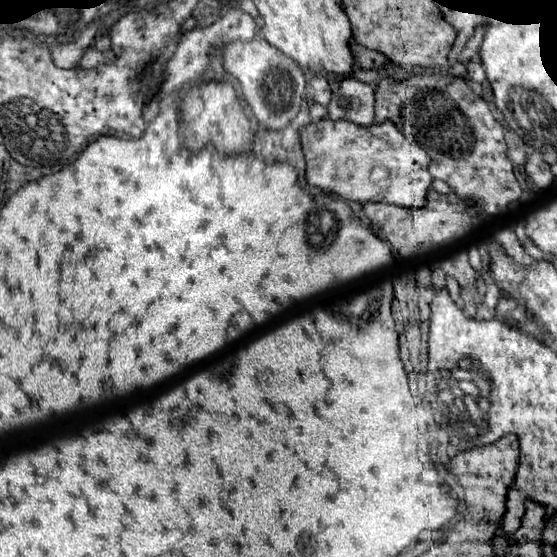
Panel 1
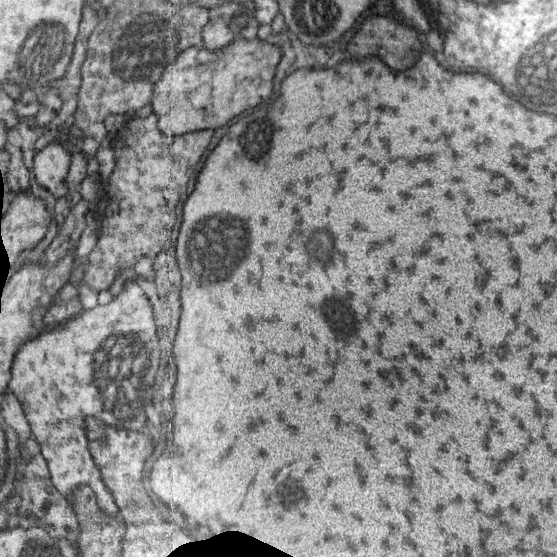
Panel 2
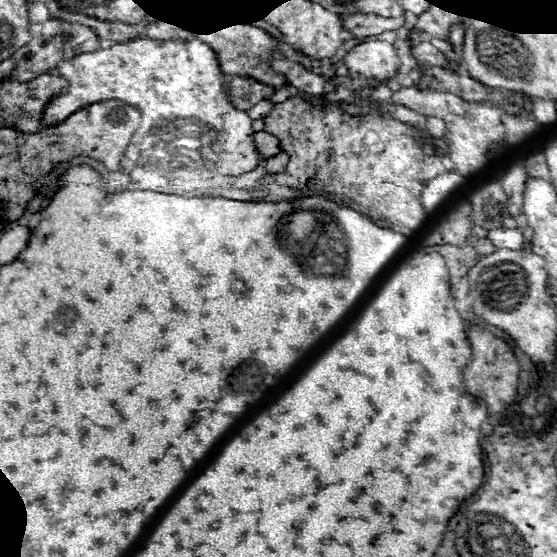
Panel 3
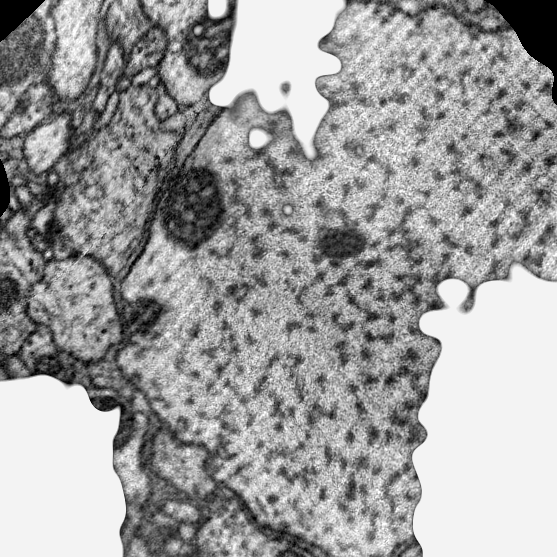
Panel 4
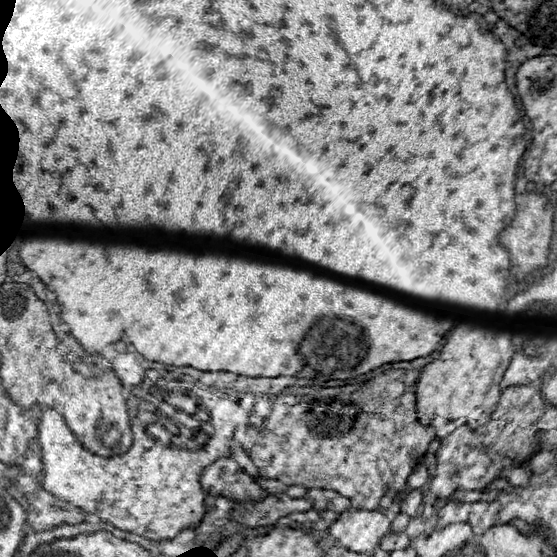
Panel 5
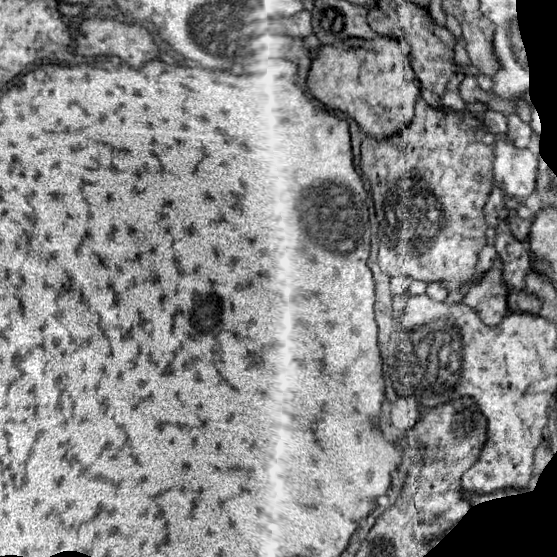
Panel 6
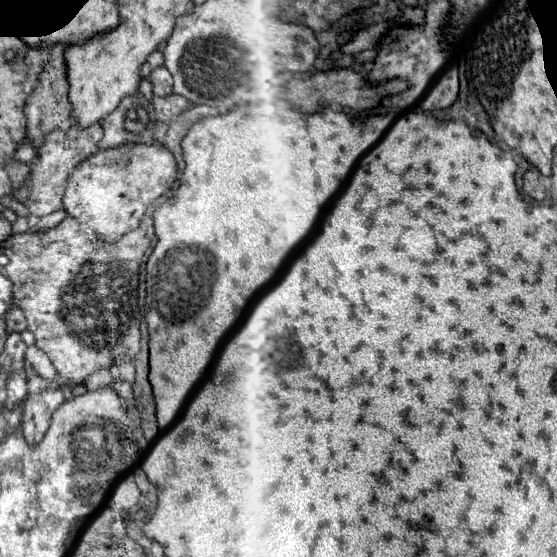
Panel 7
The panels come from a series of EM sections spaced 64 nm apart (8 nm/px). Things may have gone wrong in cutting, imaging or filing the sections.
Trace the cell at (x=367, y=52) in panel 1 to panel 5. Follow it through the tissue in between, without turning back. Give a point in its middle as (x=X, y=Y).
(x=556, y=425)

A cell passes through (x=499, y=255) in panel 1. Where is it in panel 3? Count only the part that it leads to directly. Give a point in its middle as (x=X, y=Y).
(x=241, y=49)

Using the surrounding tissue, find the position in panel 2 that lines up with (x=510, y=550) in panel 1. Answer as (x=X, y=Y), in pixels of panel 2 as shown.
(x=106, y=525)

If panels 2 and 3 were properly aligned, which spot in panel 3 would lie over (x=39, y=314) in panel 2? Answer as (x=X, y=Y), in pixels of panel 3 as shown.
(x=247, y=64)

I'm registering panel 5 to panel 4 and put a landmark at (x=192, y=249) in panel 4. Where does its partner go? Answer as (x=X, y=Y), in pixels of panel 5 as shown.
(x=360, y=326)

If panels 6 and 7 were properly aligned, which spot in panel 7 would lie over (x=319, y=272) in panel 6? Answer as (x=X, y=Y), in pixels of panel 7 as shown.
(x=197, y=347)

